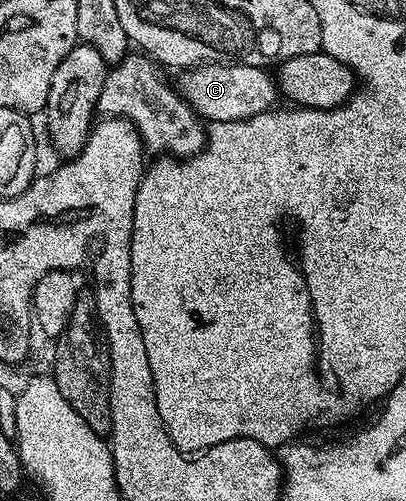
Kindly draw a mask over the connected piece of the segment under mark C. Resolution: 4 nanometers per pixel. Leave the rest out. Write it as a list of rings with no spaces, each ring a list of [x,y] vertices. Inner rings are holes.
[[[214,60],[209,64],[199,64],[183,69],[179,73],[182,75],[179,76],[178,82],[176,81],[176,89],[182,99],[207,123],[244,120],[263,114],[265,110],[271,109],[277,103],[274,101],[279,101],[278,83],[272,77],[271,71],[270,74],[268,71],[269,69],[260,66],[245,66],[241,61],[227,64],[222,60]]]

